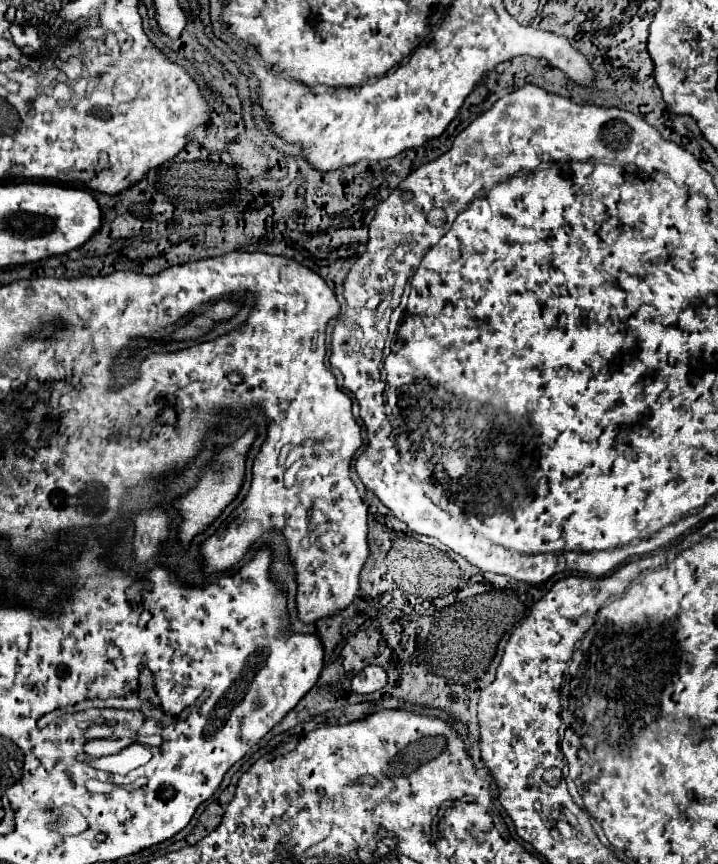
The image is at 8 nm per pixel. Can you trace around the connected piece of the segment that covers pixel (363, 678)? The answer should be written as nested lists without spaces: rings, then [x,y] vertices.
[[[368,665],[352,679],[354,693],[374,693],[386,685],[386,671],[378,665]]]

